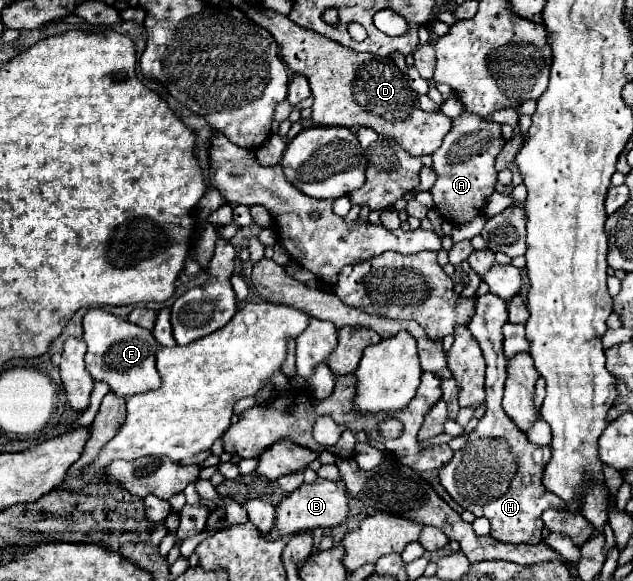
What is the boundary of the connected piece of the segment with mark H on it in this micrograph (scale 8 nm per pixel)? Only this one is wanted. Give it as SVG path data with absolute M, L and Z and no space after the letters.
M492 293L476 297L476 311L468 329L486 359L486 413L470 433L466 447L456 451L452 461L440 469L440 483L458 505L472 511L476 517L490 519L490 535L494 539L502 543L540 543L544 527L542 511L565 509L580 512L582 501L566 503L544 489L542 471L550 461L550 447L532 445L526 439L526 433L514 427L500 405L506 383L506 359L502 355L502 325L506 321L508 305L500 297Z

